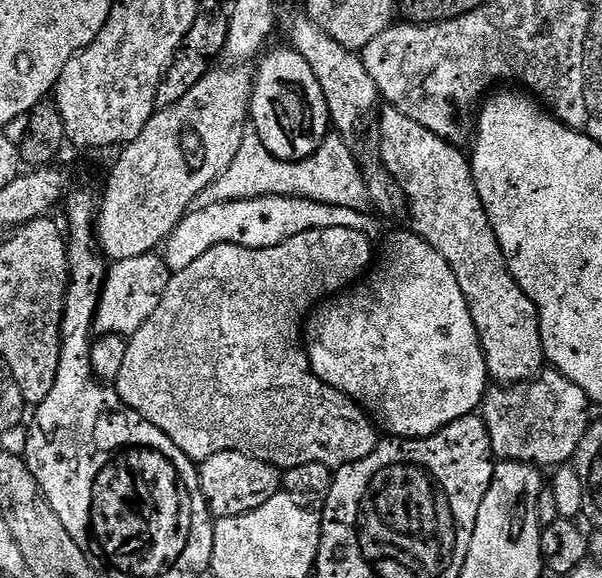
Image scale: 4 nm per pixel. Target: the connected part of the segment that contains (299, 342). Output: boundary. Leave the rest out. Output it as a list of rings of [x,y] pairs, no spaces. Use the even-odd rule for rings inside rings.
[[[335,226],[335,230],[307,230],[307,234],[295,234],[295,238],[270,248],[244,248],[234,244],[220,244],[207,250],[207,254],[203,254],[203,258],[195,258],[195,262],[191,262],[187,270],[170,275],[169,285],[155,314],[151,314],[151,318],[143,322],[138,332],[128,337],[125,345],[126,358],[115,381],[115,390],[119,398],[128,408],[145,416],[147,422],[159,426],[159,430],[163,430],[163,434],[167,434],[167,438],[171,438],[171,442],[175,442],[175,446],[179,446],[179,450],[183,450],[183,454],[187,454],[187,458],[194,462],[206,460],[220,452],[246,452],[247,455],[282,470],[308,464],[326,464],[330,470],[336,470],[342,464],[354,464],[367,458],[377,449],[378,429],[364,408],[354,404],[339,390],[327,386],[315,375],[309,364],[303,329],[306,327],[307,317],[318,304],[356,285],[368,273],[374,260],[374,241],[359,234],[359,230],[343,230],[340,226]]]

